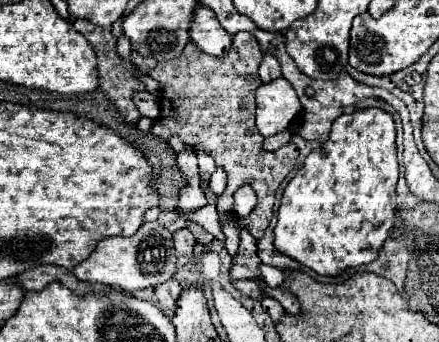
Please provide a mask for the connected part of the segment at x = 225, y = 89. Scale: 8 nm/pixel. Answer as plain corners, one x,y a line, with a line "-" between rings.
241,31
233,37
233,45
225,57
205,55
193,43
187,43
177,59
159,63
153,69
153,79
161,85
161,115
151,127
153,135
165,141
177,135
185,145
211,155
215,165
225,169
229,183
225,193
219,197
219,211
233,213
233,193
243,185
251,185
259,201
247,217
240,218
238,225
240,228
247,227
253,237
261,237
269,227
275,191
289,171
295,169
299,159
299,149
295,143
289,143
277,151
261,149
263,135
255,129
255,91
261,85
257,73
261,59
263,53
257,39
251,33

